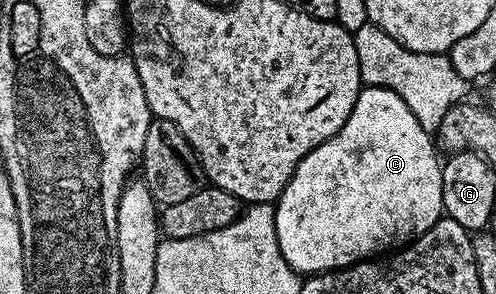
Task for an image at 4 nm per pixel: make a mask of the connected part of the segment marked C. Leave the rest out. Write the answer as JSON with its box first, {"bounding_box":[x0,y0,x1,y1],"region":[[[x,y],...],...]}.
{"bounding_box":[273,86,444,276],"region":[[[363,86],[348,120],[344,120],[344,128],[340,128],[340,132],[336,132],[336,136],[324,140],[324,144],[312,148],[312,152],[308,152],[308,156],[304,156],[304,160],[300,160],[300,164],[296,164],[296,172],[292,172],[288,184],[282,190],[282,195],[273,203],[276,240],[284,260],[300,276],[325,274],[328,270],[342,270],[345,266],[355,266],[357,262],[377,259],[387,252],[394,252],[405,247],[415,238],[428,233],[444,214],[442,208],[443,159],[438,158],[438,154],[440,155],[440,150],[431,131],[420,128],[420,120],[416,120],[416,116],[412,116],[412,108],[408,108],[408,104],[404,104],[404,100],[400,100],[400,96],[396,96],[396,92],[392,92],[388,88]]]}

